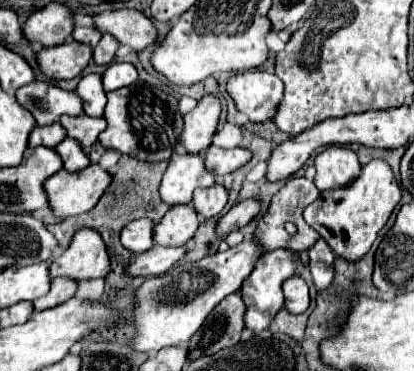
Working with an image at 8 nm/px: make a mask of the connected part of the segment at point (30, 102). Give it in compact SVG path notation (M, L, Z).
M31 82L17 90L17 100L25 106L37 120L37 124L53 124L61 114L79 116L83 114L83 102L77 92L63 90L53 82Z

